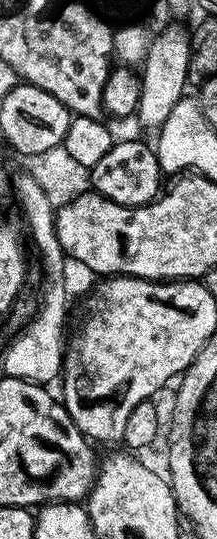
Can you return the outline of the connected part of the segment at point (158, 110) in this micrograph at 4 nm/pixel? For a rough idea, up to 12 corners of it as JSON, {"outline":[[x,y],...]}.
{"outline":[[190,33],[151,38],[137,116],[160,129],[188,89]]}

